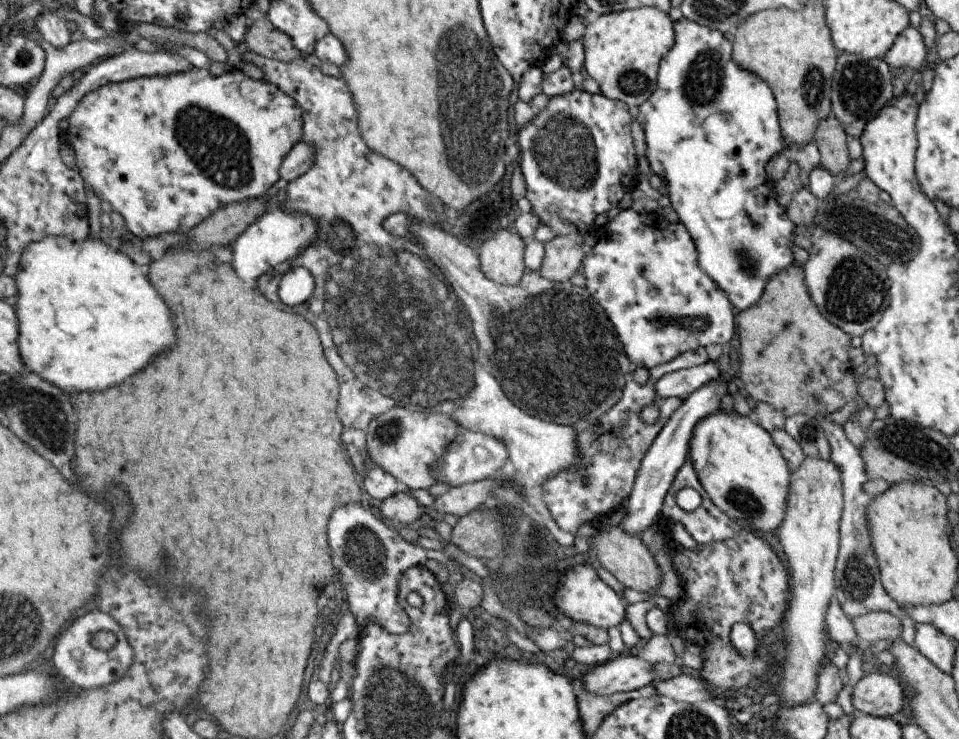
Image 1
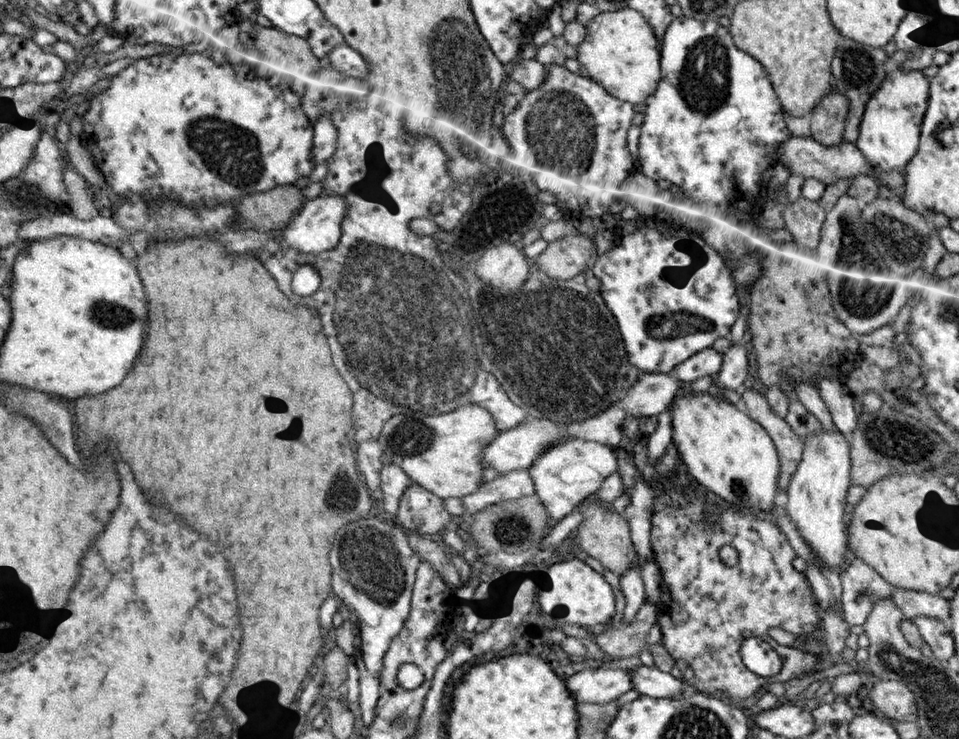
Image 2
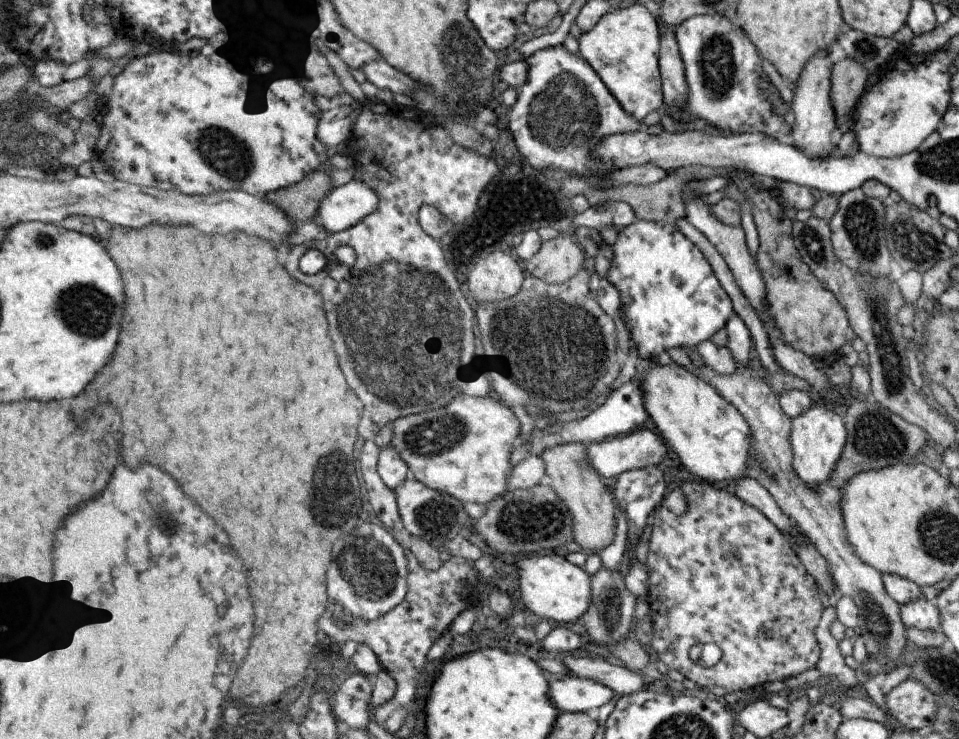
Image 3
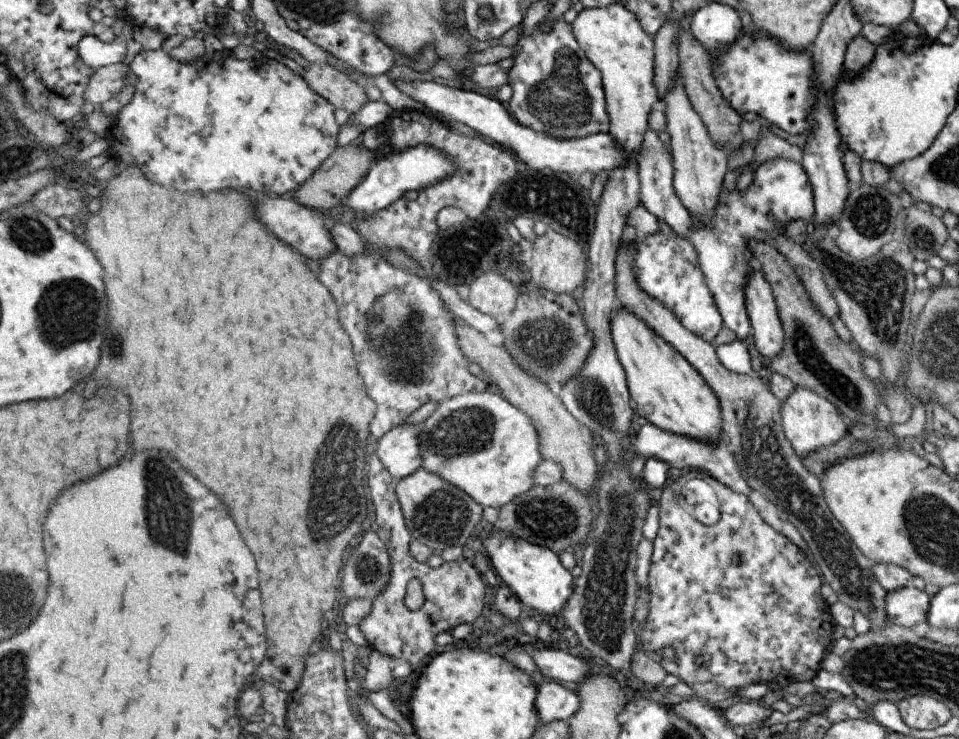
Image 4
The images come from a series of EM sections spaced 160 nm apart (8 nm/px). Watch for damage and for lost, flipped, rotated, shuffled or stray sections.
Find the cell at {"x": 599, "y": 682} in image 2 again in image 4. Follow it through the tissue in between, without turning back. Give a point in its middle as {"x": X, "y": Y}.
{"x": 555, "y": 702}

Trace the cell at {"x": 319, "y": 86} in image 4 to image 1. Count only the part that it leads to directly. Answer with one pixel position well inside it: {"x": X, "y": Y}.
{"x": 263, "y": 38}

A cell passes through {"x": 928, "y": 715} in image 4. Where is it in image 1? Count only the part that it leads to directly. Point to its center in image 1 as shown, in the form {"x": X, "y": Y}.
{"x": 879, "y": 695}

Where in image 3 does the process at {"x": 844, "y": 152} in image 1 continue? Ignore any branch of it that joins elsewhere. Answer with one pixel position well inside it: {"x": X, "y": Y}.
{"x": 848, "y": 77}

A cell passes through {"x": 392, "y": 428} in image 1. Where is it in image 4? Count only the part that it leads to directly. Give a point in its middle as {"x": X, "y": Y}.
{"x": 483, "y": 445}

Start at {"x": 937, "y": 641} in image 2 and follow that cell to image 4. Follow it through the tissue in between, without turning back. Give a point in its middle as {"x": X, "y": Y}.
{"x": 907, "y": 607}

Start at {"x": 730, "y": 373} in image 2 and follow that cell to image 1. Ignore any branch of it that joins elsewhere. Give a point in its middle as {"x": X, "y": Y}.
{"x": 665, "y": 456}

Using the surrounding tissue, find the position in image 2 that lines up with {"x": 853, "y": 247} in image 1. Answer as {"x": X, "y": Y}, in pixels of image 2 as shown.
{"x": 849, "y": 245}

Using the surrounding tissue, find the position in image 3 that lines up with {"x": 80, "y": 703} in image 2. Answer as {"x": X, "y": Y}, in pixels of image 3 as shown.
{"x": 76, "y": 701}

